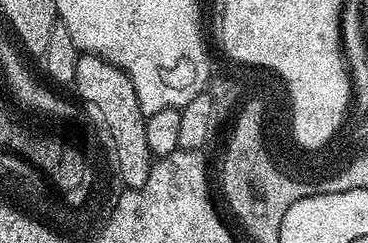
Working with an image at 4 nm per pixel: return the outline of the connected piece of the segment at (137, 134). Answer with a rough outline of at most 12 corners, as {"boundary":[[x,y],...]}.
{"boundary":[[77,57],[72,87],[117,136],[120,176],[146,179],[146,114],[131,78]]}

